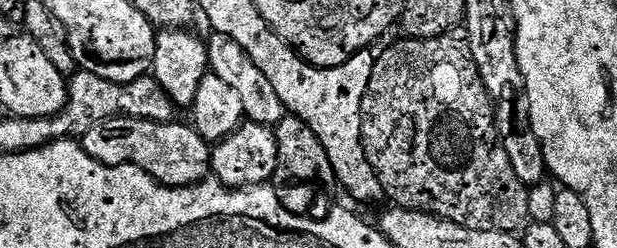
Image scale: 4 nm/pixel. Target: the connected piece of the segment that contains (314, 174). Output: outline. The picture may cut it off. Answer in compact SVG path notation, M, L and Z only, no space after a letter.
M287 116L275 127L275 133L279 144L279 160L271 183L273 191L287 212L308 215L312 211L309 209L316 204L317 197L324 190L338 189L337 174L331 168L331 160L327 160L323 144L319 144L319 136L315 136L315 132L311 132L303 120Z

